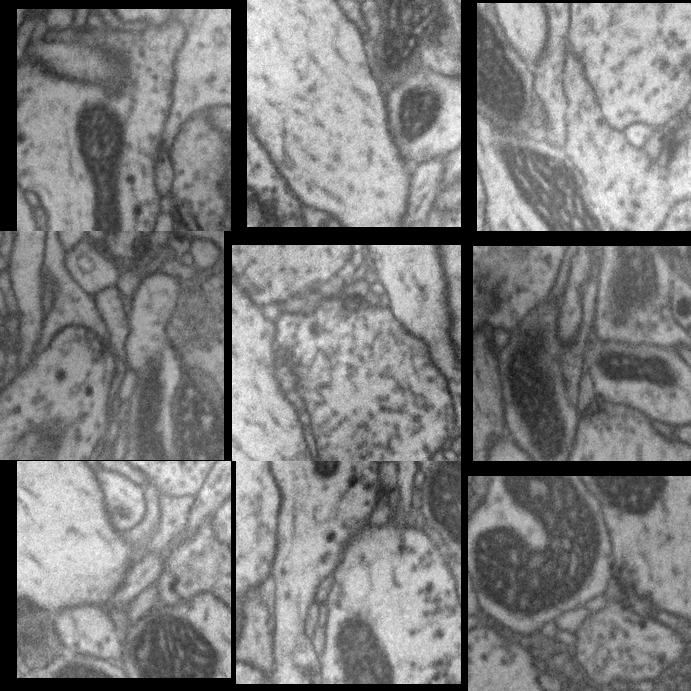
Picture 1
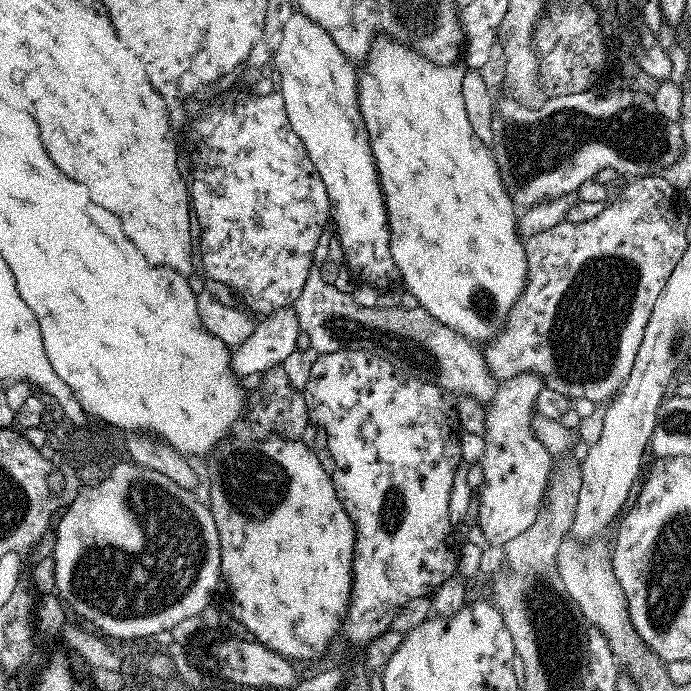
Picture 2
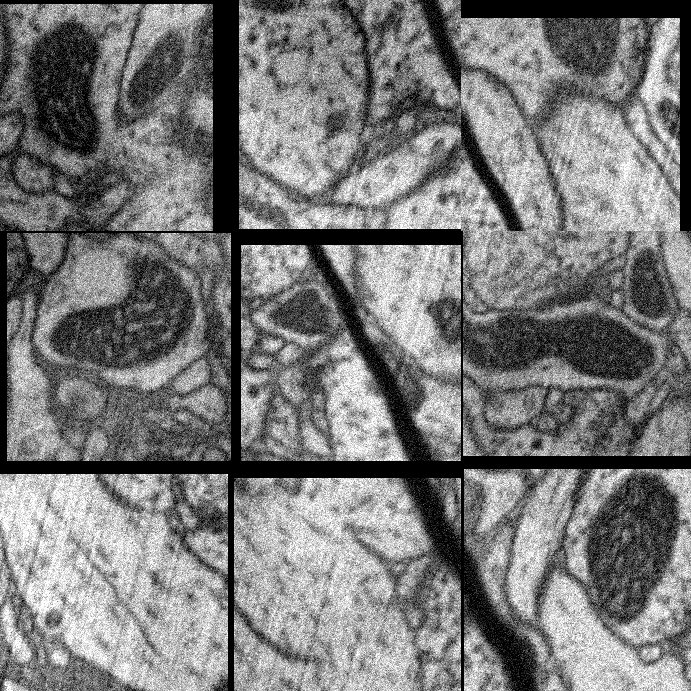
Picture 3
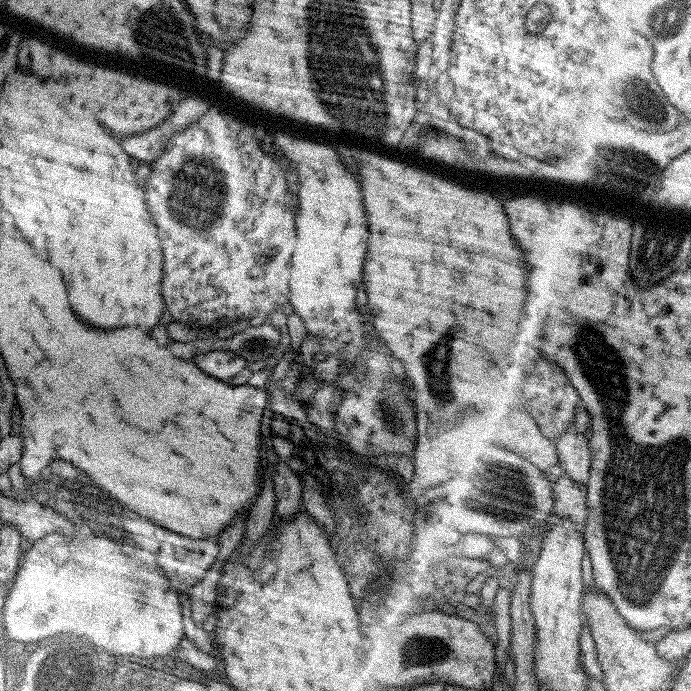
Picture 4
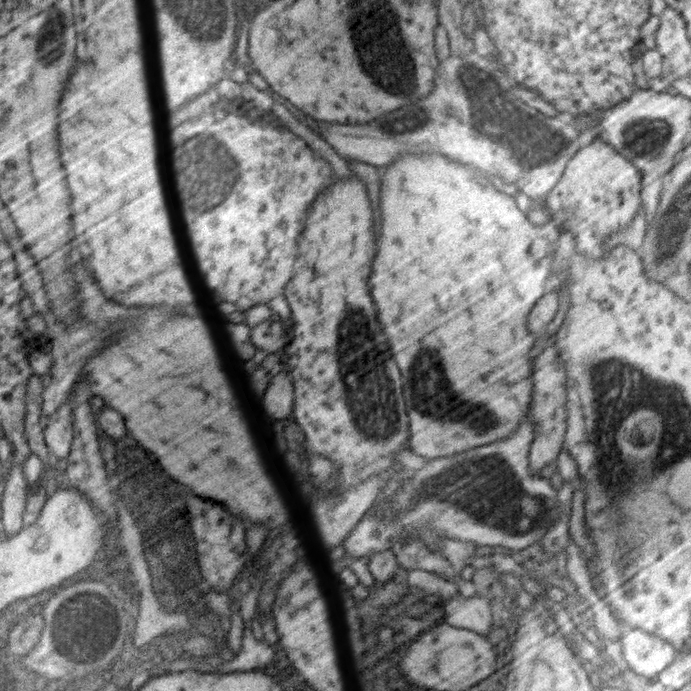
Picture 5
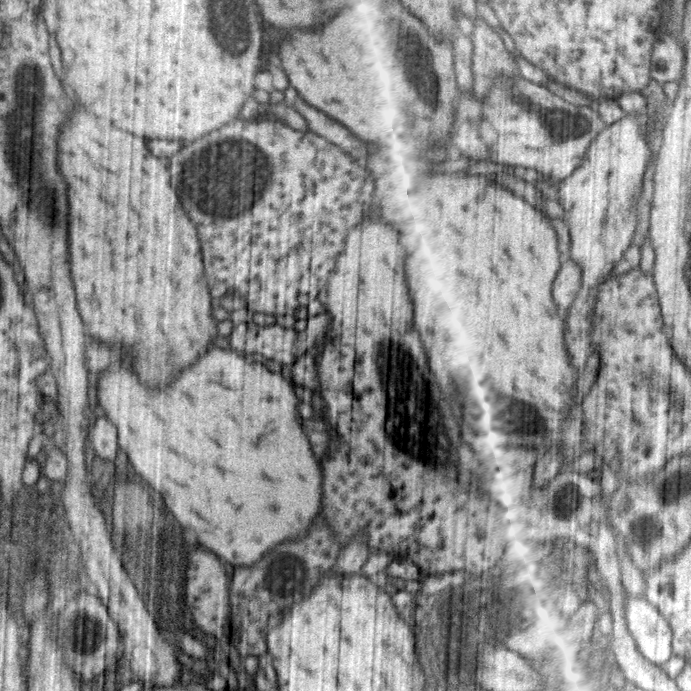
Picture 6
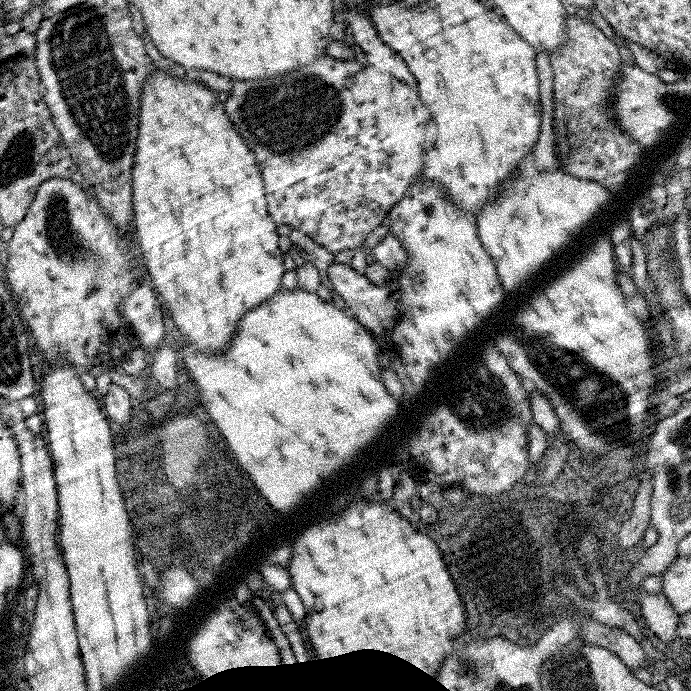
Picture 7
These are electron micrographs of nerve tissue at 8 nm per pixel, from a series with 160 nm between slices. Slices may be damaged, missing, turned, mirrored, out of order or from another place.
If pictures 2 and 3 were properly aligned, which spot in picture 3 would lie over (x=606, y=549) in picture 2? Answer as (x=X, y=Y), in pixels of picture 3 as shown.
(x=553, y=542)

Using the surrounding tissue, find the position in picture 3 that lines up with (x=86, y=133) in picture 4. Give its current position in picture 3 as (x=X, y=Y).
(x=361, y=570)

